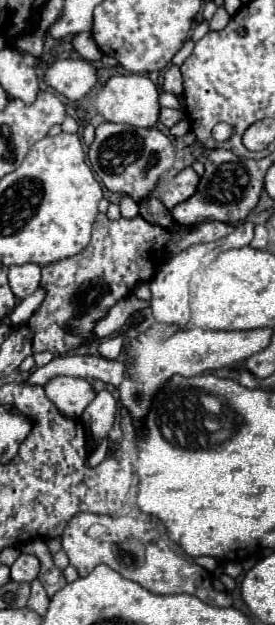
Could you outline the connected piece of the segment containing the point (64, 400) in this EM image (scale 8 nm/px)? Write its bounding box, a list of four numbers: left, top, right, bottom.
[45,375,95,419]

